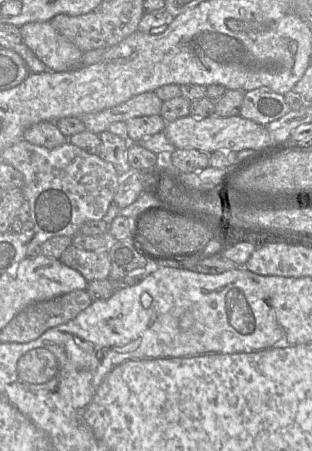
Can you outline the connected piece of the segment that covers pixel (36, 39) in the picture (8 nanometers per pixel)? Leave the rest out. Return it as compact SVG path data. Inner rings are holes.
M50 21L29 22L19 27L23 44L51 71L65 72L80 68L83 52L59 34Z

